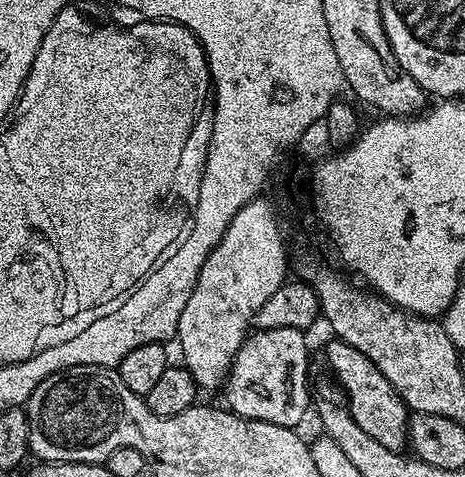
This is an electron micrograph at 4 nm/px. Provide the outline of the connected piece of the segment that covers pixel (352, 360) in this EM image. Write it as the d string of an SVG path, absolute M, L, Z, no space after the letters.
M331 338L327 344L327 364L331 367L330 375L334 377L347 396L347 408L353 414L353 422L369 434L369 438L377 438L385 450L402 453L408 447L407 417L409 409L403 399L393 390L389 378L357 350L357 346L349 346L349 342Z

